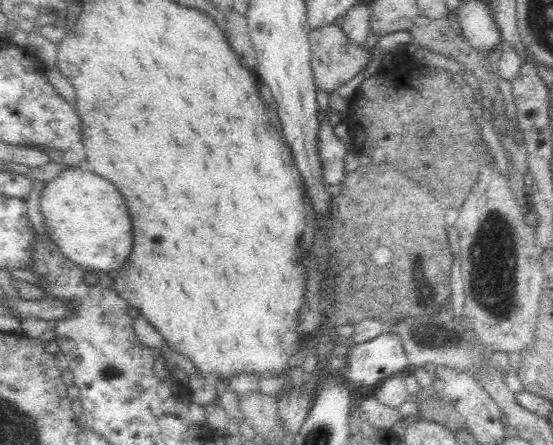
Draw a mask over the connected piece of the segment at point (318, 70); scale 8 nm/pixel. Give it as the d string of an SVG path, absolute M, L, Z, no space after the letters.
M328 24L309 35L310 50L312 51L312 72L316 88L328 93L336 91L339 86L354 78L358 72L369 64L372 49L366 49L362 44L354 44L342 33L342 28L336 24Z

